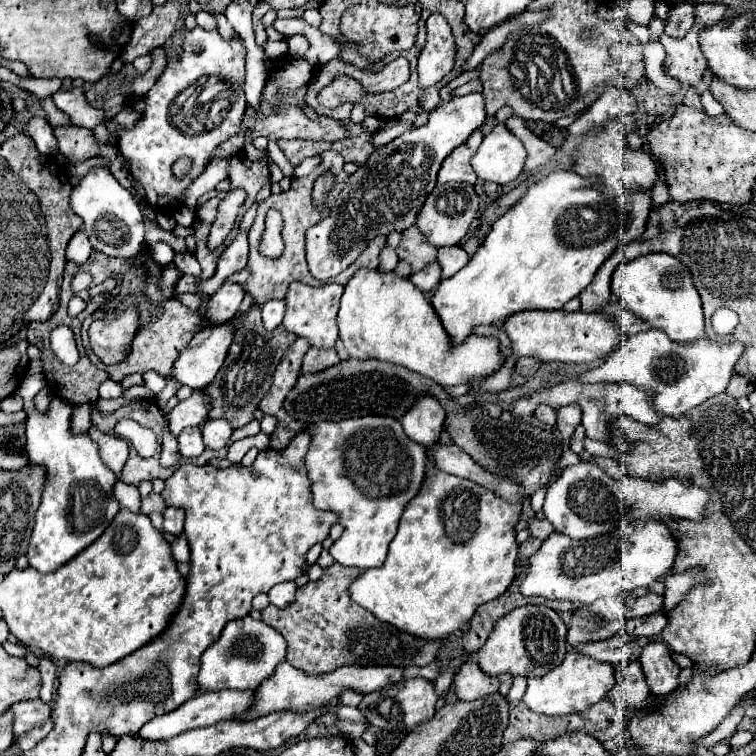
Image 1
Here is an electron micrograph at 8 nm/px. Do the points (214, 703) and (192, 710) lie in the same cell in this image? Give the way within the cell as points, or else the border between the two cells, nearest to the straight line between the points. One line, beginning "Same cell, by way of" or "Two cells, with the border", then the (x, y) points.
Same cell, by way of (212, 701)

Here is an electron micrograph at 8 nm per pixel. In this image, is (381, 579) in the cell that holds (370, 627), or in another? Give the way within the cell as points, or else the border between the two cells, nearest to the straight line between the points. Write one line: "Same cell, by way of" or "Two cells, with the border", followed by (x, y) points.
Two cells, with the border (350, 595), (350, 598), (356, 604), (362, 606), (363, 609), (369, 610), (376, 618), (395, 626), (395, 629), (398, 630)

